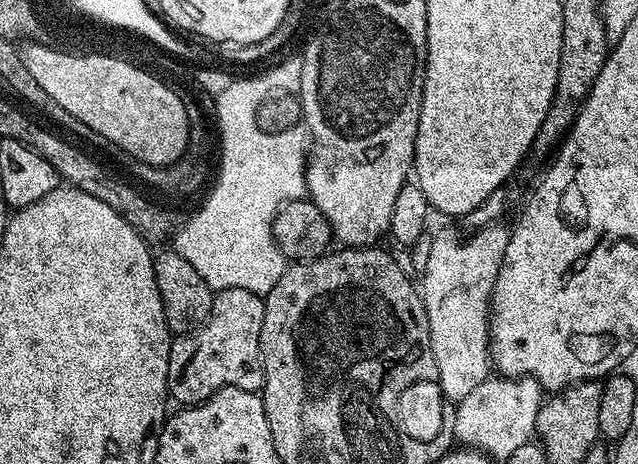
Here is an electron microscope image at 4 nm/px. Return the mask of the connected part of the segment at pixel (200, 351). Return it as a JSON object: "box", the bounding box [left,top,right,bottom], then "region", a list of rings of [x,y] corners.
{"box":[167,289,265,405],"region":[[[227,289],[213,296],[209,320],[188,335],[176,336],[169,345],[167,385],[169,399],[192,405],[210,399],[221,387],[260,392],[265,385],[261,364],[261,330],[265,301],[247,289]]]}

